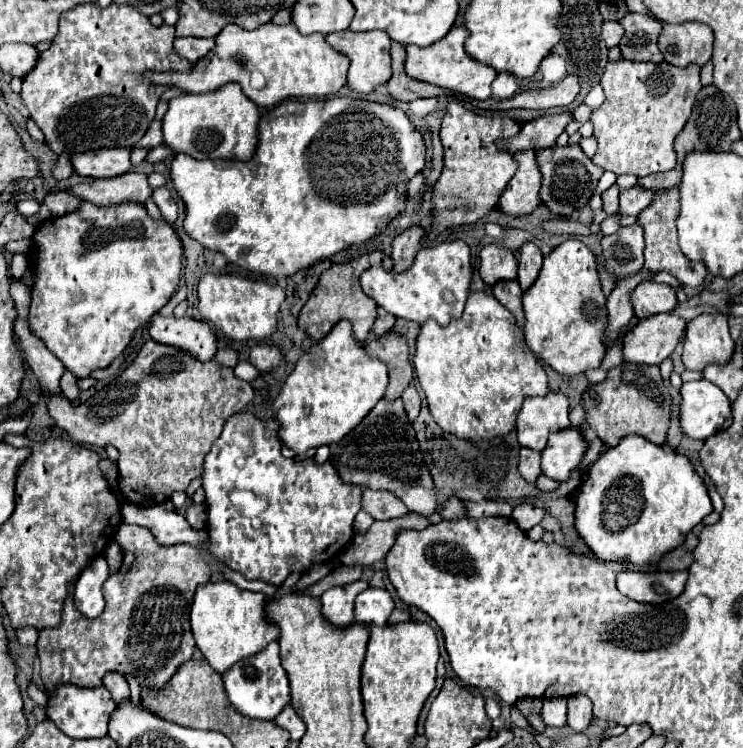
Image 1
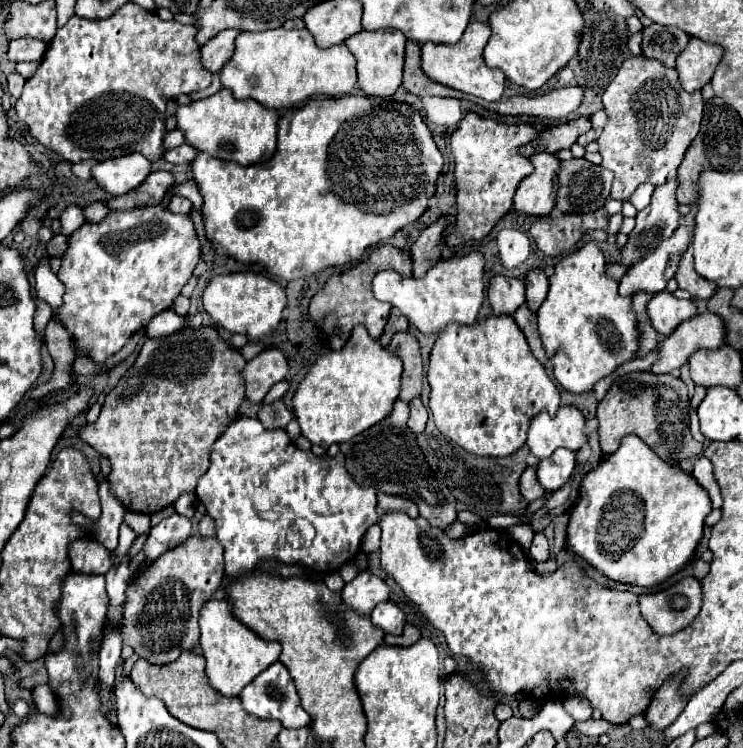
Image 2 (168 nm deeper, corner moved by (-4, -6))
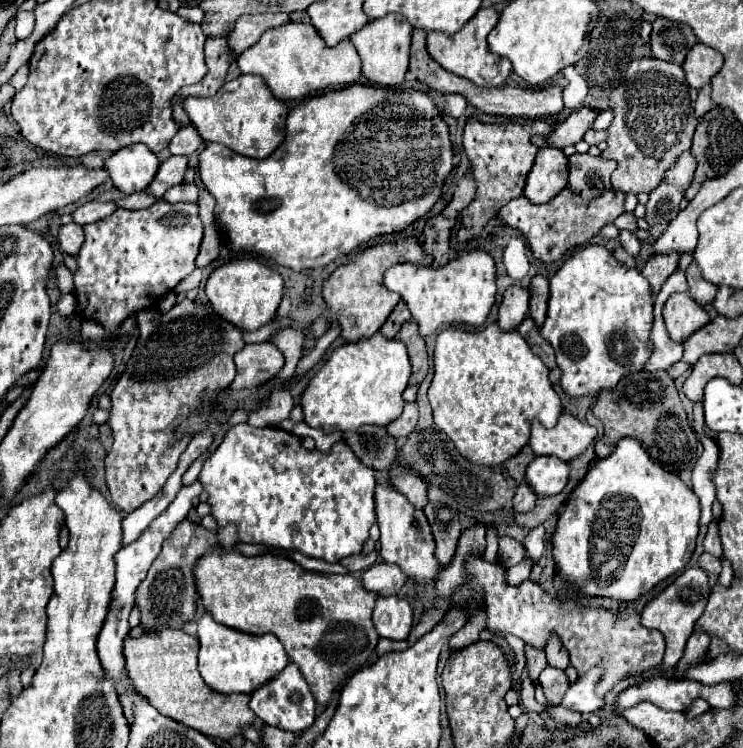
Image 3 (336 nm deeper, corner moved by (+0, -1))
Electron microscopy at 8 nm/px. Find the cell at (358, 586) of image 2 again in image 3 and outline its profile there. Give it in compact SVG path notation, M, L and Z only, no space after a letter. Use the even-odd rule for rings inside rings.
M375 564L361 576L361 582L367 590L379 596L391 596L401 590L401 586L409 580L409 576L397 564Z

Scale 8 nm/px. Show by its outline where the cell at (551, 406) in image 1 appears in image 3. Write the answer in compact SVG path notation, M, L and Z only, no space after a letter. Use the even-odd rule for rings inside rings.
M563 414L553 428L545 428L539 422L531 428L529 446L535 456L557 456L563 462L583 454L595 440L597 428L577 420L571 414Z

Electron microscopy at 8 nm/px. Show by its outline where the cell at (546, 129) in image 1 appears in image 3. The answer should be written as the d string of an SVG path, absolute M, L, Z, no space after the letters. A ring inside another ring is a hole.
M589 106L579 108L567 120L557 124L557 128L547 138L547 144L555 146L555 148L565 148L569 144L577 144L579 140L583 140L585 132L593 128L595 116L597 116L597 110L593 110Z

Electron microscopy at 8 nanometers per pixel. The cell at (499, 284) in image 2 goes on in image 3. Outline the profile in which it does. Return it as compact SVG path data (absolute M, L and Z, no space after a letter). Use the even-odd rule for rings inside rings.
M511 286L505 290L503 302L499 306L499 328L501 330L515 330L529 312L529 290Z

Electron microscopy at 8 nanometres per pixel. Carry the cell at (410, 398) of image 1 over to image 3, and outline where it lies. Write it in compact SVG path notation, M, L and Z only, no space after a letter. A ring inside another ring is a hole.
M415 402L405 404L403 414L387 426L387 434L393 436L393 438L405 438L405 436L409 436L413 432L415 424L417 424L417 416L419 416L417 404Z

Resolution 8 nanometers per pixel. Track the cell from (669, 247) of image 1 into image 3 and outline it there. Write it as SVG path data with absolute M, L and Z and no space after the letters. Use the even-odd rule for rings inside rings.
M695 262L687 268L687 280L689 280L689 296L695 302L705 306L705 304L711 304L715 300L717 286L711 286L711 282L703 280L701 270L699 270L699 266Z

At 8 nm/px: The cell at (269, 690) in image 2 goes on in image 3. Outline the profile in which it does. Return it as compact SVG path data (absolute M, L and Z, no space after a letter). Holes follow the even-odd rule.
M293 662L287 664L287 668L283 670L283 674L279 674L279 678L273 678L267 686L261 686L259 690L255 690L251 694L249 706L263 722L277 726L281 730L289 730L289 732L307 730L315 722L315 710L317 710L311 688L307 686L303 674Z

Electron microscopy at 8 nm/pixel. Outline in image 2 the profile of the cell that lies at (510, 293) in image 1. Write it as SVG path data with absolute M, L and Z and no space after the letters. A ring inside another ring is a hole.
M523 303L523 305L513 313L513 319L515 319L515 323L519 325L519 329L525 333L527 343L529 343L533 355L535 355L541 363L545 363L543 347L541 347L541 343L539 343L539 333L537 333L537 327L535 327L535 313L527 307L527 303Z

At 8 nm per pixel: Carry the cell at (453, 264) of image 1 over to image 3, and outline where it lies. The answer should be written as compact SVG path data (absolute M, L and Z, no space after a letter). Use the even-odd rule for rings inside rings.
M473 250L463 254L461 258L451 260L447 266L433 268L433 266L419 266L419 264L397 264L385 274L385 286L407 302L413 320L419 324L421 336L429 336L439 328L451 324L471 324L481 326L497 298L497 270L495 260L485 250Z

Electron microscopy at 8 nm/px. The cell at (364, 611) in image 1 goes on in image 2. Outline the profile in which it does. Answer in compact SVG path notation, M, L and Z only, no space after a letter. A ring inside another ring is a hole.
M383 601L379 603L373 613L369 615L373 625L381 627L385 633L397 633L401 635L403 625L405 625L405 613L393 603L393 601Z

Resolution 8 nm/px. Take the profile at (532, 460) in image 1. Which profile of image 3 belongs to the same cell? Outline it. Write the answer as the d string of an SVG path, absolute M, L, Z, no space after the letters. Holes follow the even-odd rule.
M523 484L517 488L517 492L513 496L513 510L515 512L531 512L535 506L535 500L537 500L537 496L531 492L531 488L527 484Z

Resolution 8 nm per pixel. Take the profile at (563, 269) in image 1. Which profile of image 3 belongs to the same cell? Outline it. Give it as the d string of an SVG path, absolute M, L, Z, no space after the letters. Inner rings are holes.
M585 246L569 256L557 274L551 278L551 298L547 320L541 326L543 338L553 346L561 368L561 388L569 396L589 396L601 390L613 390L617 382L633 372L641 372L653 352L649 332L653 326L653 290L647 278L637 268L627 268L615 260L605 246Z

